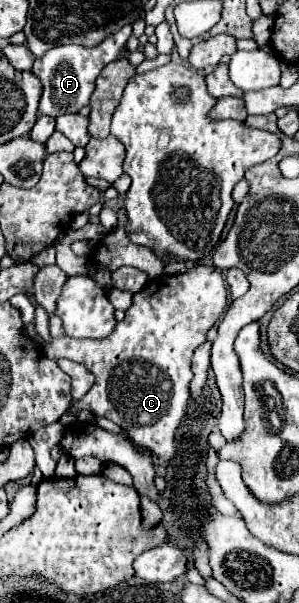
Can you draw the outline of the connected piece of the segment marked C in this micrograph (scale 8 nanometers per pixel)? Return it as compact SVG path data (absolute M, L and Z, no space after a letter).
M196 265L184 275L160 275L148 285L134 293L132 305L126 311L122 323L104 339L52 339L44 345L44 353L52 359L70 359L86 365L94 375L94 387L76 403L76 409L90 409L96 417L106 417L120 425L126 435L138 443L146 445L160 461L172 463L176 457L176 429L182 421L188 397L188 383L192 377L190 359L196 347L206 341L208 329L212 329L228 305L228 291L220 269L208 265Z

